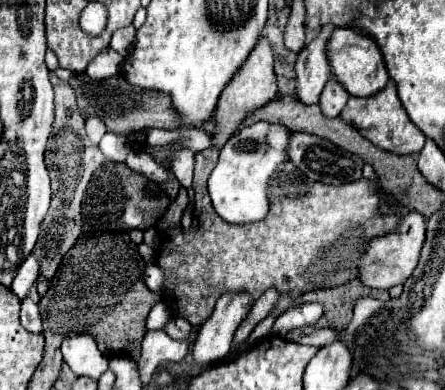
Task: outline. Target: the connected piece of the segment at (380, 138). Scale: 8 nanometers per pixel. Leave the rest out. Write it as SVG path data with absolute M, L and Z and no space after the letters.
M389 80L389 84L381 92L377 92L369 98L351 96L347 106L341 110L341 118L345 122L353 124L355 128L363 128L359 132L365 138L369 138L373 144L381 146L383 150L397 152L397 154L419 154L421 148L425 146L425 134L407 116L401 100L397 96L397 88L395 88L393 80Z

